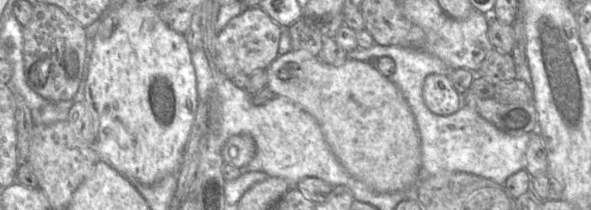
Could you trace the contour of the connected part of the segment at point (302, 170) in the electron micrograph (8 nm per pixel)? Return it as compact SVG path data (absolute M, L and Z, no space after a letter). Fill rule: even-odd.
M203 48L192 52L191 60L196 75L198 105L205 104L205 108L207 108L207 126L209 126L210 133L213 135L215 150L220 151L225 141L236 134L248 134L255 141L255 156L245 167L241 168L242 173L250 171L264 172L270 177L285 179L293 187L305 177L317 177L334 186L342 185L342 183L351 185L355 182L352 179L353 176L341 165L332 152L319 123L300 106L283 96L274 96L268 103L256 106L252 103L252 96L245 90L235 86L232 79L220 74L212 75L208 56Z

